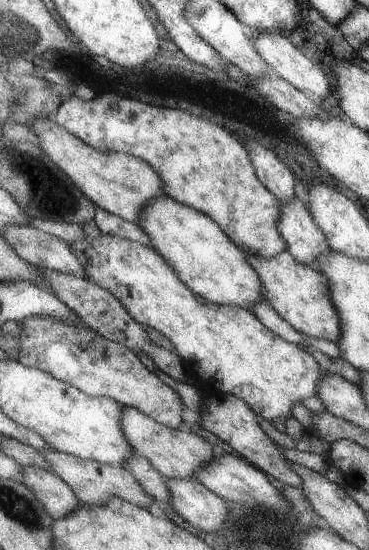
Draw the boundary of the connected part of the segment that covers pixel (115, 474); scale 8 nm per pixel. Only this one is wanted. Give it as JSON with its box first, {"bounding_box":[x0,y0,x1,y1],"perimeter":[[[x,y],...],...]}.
{"bounding_box":[41,450,154,507],"perimeter":[[[56,450],[43,451],[41,456],[47,463],[47,469],[53,475],[57,475],[64,483],[67,483],[82,504],[102,505],[109,502],[110,498],[119,497],[128,503],[137,504],[138,507],[146,507],[154,501],[142,489],[132,473],[121,465],[108,465],[94,460],[83,460]]]}

